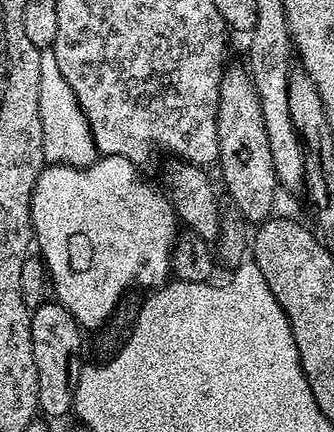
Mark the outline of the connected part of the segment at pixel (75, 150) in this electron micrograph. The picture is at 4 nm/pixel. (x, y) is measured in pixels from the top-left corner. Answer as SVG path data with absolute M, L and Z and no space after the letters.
M52 49L42 50L39 60L39 116L43 120L43 148L49 164L63 166L89 166L99 155L97 145L91 136L91 128L71 84L59 72Z

